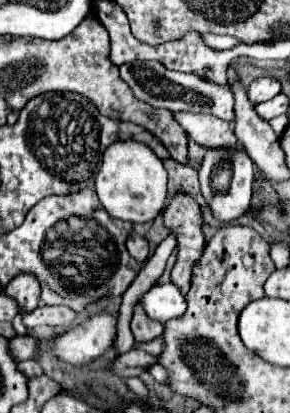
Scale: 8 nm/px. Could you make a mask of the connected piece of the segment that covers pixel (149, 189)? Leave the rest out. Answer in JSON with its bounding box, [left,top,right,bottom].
[95,141,167,223]

